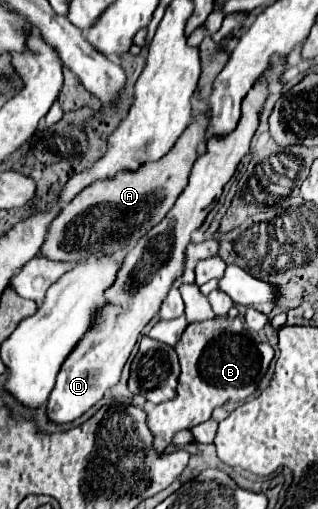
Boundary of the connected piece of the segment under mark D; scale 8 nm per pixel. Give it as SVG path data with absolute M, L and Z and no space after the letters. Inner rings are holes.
M276 58L274 66L244 98L242 118L234 134L230 134L230 138L224 138L224 142L210 142L210 146L206 146L206 154L200 154L198 160L194 162L194 168L188 178L188 186L182 190L172 210L166 214L166 218L160 224L156 224L146 236L142 236L136 242L136 246L124 256L122 270L118 272L118 282L114 282L110 294L106 294L106 298L110 298L110 310L106 310L102 318L98 318L98 326L94 326L94 330L90 330L90 334L82 338L78 350L74 350L74 354L66 358L62 370L56 376L56 386L46 406L50 422L54 424L74 422L84 412L88 412L98 400L102 400L108 388L118 384L120 372L142 328L156 316L172 282L180 278L184 272L186 246L190 244L190 234L202 226L204 218L220 198L226 182L234 176L240 158L248 154L250 140L258 128L258 112L262 110L262 104L268 96L268 84L272 80L280 80L284 68L286 64Z

